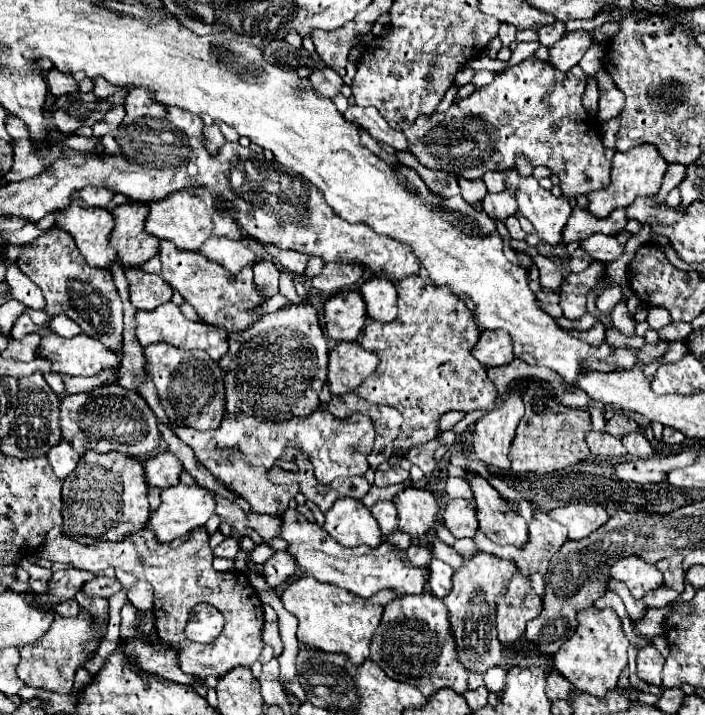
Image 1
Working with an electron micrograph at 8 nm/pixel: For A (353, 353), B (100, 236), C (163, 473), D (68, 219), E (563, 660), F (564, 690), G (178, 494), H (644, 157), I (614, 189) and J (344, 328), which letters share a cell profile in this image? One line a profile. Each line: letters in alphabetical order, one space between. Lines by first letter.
A
B D
C
E
F
G
H I
J

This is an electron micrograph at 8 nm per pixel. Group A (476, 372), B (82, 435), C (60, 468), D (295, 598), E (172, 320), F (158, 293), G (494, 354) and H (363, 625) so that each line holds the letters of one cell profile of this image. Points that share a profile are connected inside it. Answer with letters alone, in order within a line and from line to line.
A
B
C
D H
E
F
G

